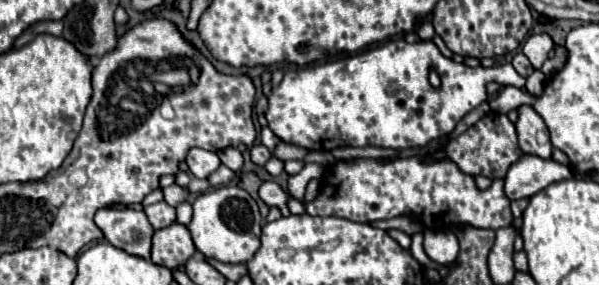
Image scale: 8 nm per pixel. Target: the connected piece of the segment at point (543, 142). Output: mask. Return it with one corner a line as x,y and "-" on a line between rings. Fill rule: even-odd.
529,105
519,107
519,119
515,125
517,125
517,135
519,135
519,147
525,155
551,159
553,145
549,143
547,125

